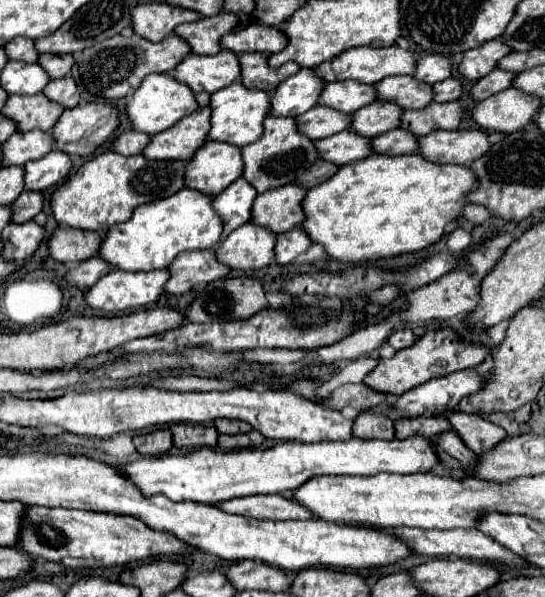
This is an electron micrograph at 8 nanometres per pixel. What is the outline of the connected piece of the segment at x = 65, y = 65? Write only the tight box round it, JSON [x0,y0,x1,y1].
[39,54,75,78]

